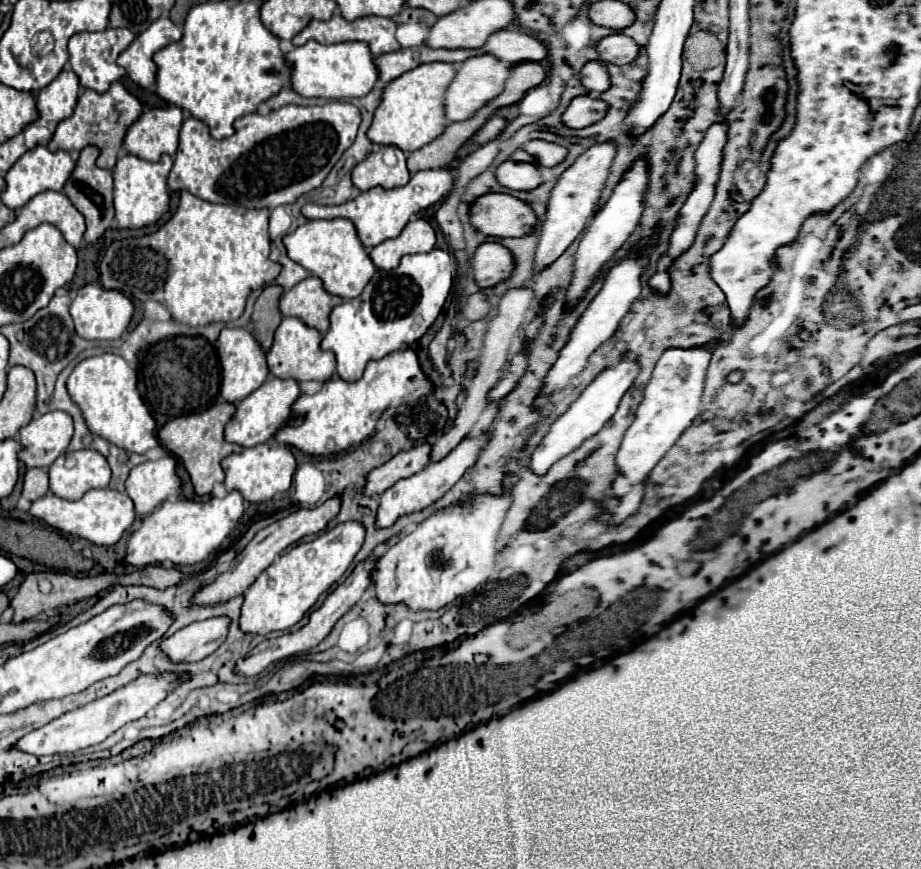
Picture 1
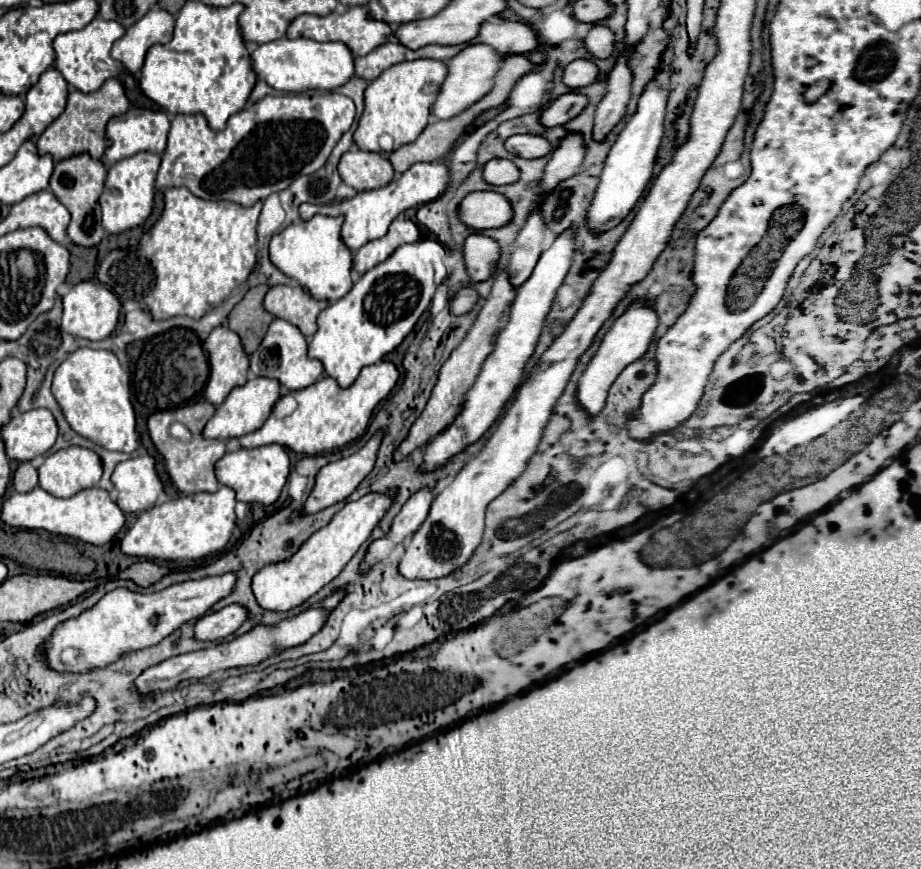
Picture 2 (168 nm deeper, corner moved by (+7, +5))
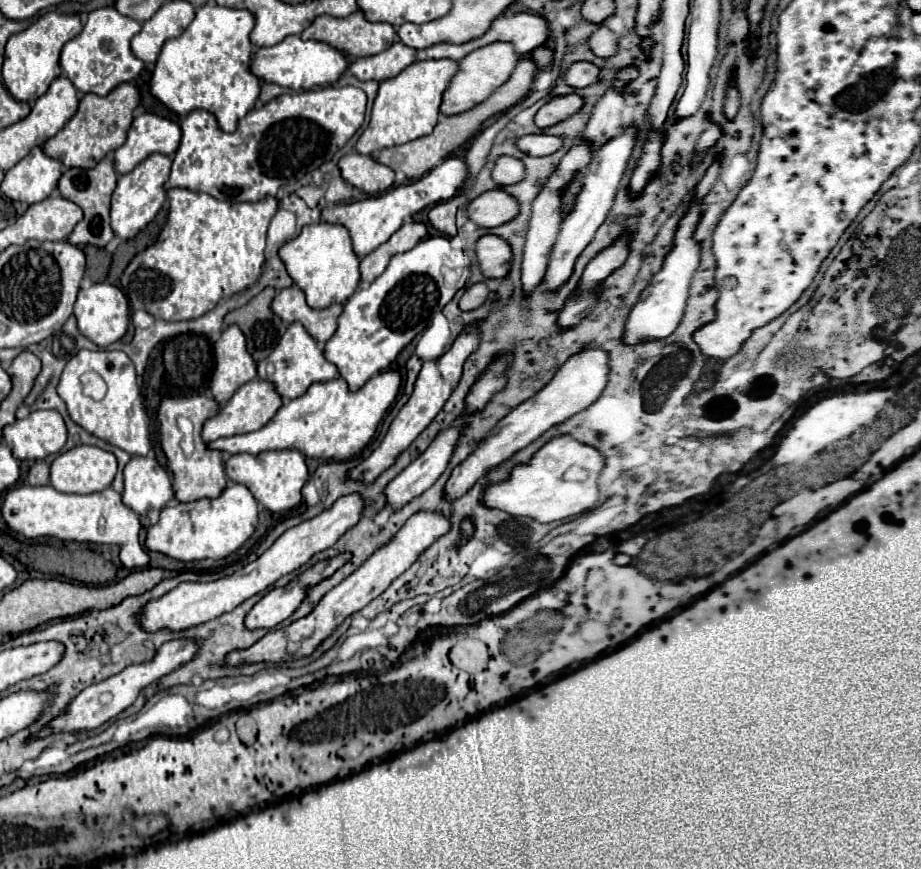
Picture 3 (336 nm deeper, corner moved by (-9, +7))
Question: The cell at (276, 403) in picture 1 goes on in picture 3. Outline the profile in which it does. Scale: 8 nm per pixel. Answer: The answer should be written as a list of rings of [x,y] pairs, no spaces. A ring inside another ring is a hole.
[[[250,381],[246,385],[242,385],[232,397],[230,401],[212,417],[204,423],[204,429],[202,429],[202,439],[204,443],[210,443],[210,441],[216,441],[220,437],[230,437],[230,435],[240,435],[240,433],[250,433],[250,431],[256,431],[260,427],[264,427],[272,417],[274,413],[280,409],[282,405],[282,399],[280,395],[274,391],[274,385],[268,383],[268,381]]]

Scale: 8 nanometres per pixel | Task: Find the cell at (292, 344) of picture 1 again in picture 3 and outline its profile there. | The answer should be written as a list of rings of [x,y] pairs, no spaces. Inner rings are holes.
[[[292,323],[286,333],[282,335],[278,347],[268,355],[268,359],[258,363],[258,377],[264,381],[270,381],[276,389],[276,393],[284,399],[296,399],[306,393],[306,389],[312,383],[330,381],[338,375],[336,365],[326,361],[324,353],[318,349],[316,341],[306,333],[306,329],[300,323]]]

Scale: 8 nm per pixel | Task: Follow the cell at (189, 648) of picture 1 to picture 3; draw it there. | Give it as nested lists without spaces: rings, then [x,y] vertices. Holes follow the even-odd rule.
[[[340,553],[340,555],[332,557],[332,559],[318,561],[314,567],[302,571],[296,579],[292,579],[286,587],[276,587],[276,589],[272,589],[272,591],[268,591],[268,593],[252,607],[252,611],[246,615],[246,621],[244,621],[246,627],[248,627],[248,629],[258,629],[258,627],[274,629],[276,625],[280,625],[282,621],[286,621],[286,619],[300,607],[300,603],[306,599],[308,591],[310,591],[316,583],[320,583],[320,581],[332,577],[332,575],[334,575],[342,565],[346,565],[350,559],[352,559],[352,553]]]

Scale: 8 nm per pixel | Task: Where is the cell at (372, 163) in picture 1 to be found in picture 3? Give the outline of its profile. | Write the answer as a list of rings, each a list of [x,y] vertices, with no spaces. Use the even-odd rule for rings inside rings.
[[[360,153],[344,155],[338,161],[338,167],[340,167],[340,175],[344,175],[348,185],[368,195],[382,193],[394,183],[394,171],[368,155],[360,155]]]

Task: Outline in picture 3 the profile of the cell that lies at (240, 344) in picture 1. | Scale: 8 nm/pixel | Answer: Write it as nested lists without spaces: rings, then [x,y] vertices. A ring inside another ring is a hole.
[[[236,325],[224,329],[214,343],[214,373],[210,381],[212,397],[224,405],[232,393],[256,377],[256,363],[246,351],[246,339]]]

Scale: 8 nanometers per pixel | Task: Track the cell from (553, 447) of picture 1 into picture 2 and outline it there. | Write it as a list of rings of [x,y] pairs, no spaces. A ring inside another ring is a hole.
[[[634,301],[626,313],[622,317],[618,317],[612,325],[612,329],[604,335],[596,355],[592,357],[592,361],[588,363],[586,371],[582,373],[582,377],[578,379],[578,387],[576,387],[576,403],[586,411],[586,413],[592,413],[592,417],[596,417],[596,413],[600,413],[600,409],[604,407],[604,401],[608,397],[608,389],[612,387],[612,383],[616,381],[616,377],[632,363],[632,361],[638,361],[652,337],[654,337],[654,329],[658,325],[658,317],[656,317],[656,311],[654,309],[648,309],[646,303],[642,301]]]

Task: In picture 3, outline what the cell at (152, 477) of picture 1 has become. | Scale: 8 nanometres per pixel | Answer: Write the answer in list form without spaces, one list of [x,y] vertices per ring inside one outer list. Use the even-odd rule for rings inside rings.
[[[153,449],[146,455],[134,455],[124,467],[122,503],[136,515],[146,515],[152,509],[162,509],[174,499],[174,489],[168,473],[158,465]]]

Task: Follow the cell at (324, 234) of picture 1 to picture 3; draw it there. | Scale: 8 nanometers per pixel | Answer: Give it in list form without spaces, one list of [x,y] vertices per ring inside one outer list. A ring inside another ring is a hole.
[[[324,221],[316,225],[306,225],[302,227],[298,237],[286,241],[280,247],[278,255],[284,261],[294,285],[304,291],[306,303],[312,309],[326,309],[334,303],[344,303],[360,283],[360,259],[352,251],[350,235],[342,225],[332,225]]]

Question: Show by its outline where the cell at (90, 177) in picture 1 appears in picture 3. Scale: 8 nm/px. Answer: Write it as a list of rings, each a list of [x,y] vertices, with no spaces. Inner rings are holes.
[[[104,157],[94,169],[82,171],[82,169],[64,169],[62,177],[58,179],[58,191],[64,199],[76,203],[82,211],[84,217],[82,221],[74,227],[72,235],[68,235],[68,243],[72,245],[96,245],[96,247],[106,247],[106,243],[114,237],[114,231],[110,227],[110,195],[116,187],[116,171],[112,157]]]

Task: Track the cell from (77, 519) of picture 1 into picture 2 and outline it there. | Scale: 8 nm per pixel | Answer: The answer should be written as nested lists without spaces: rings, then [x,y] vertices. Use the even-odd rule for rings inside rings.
[[[36,487],[28,493],[14,493],[8,497],[2,505],[2,521],[18,529],[46,529],[56,535],[68,535],[84,543],[102,545],[124,527],[124,513],[110,493],[100,487],[84,489],[68,499],[58,499],[42,487]]]

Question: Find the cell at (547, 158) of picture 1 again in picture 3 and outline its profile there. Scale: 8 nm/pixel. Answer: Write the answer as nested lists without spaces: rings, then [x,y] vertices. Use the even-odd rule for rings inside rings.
[[[524,135],[516,141],[516,147],[532,157],[544,157],[552,155],[558,149],[562,149],[562,139],[552,135]]]

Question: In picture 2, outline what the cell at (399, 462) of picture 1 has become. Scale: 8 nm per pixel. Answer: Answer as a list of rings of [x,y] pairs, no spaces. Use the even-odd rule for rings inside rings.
[[[500,273],[494,281],[494,287],[484,303],[484,307],[480,309],[478,313],[478,319],[474,321],[472,329],[468,331],[466,339],[450,353],[450,357],[446,359],[446,363],[442,365],[440,369],[440,375],[438,375],[438,383],[434,385],[432,389],[432,397],[424,409],[424,413],[418,417],[418,421],[412,425],[410,433],[406,435],[406,439],[394,449],[392,453],[392,461],[398,463],[402,459],[406,459],[408,455],[412,455],[414,451],[422,449],[424,445],[428,445],[436,433],[440,433],[440,429],[448,429],[448,421],[452,421],[452,417],[456,417],[456,413],[460,413],[460,405],[464,403],[464,397],[466,397],[466,391],[474,385],[480,369],[482,369],[482,363],[486,361],[486,357],[492,353],[494,349],[494,343],[496,343],[496,337],[498,333],[502,331],[502,327],[508,323],[508,313],[510,313],[510,307],[512,307],[512,301],[516,297],[516,291],[512,289],[512,285],[508,283],[506,279],[508,275],[506,273]]]

